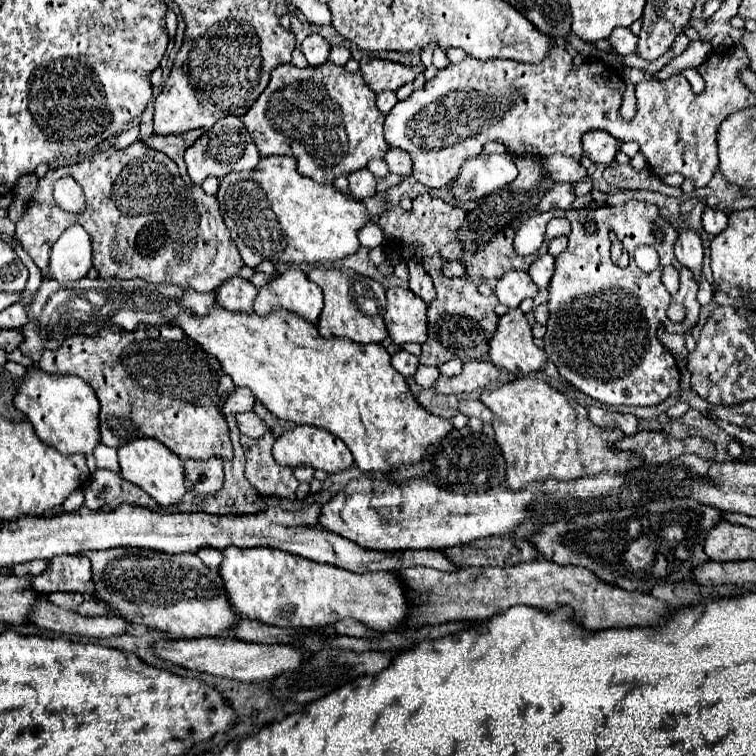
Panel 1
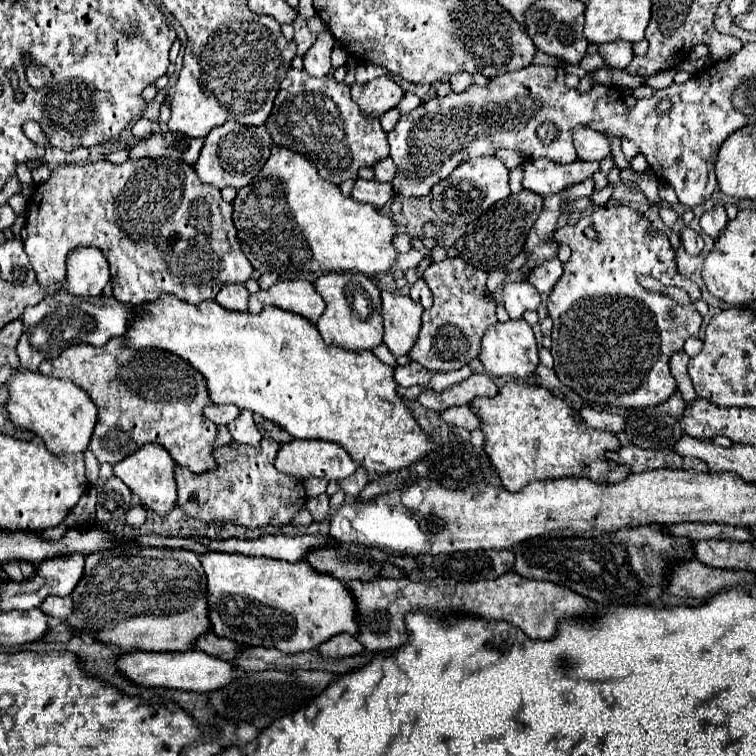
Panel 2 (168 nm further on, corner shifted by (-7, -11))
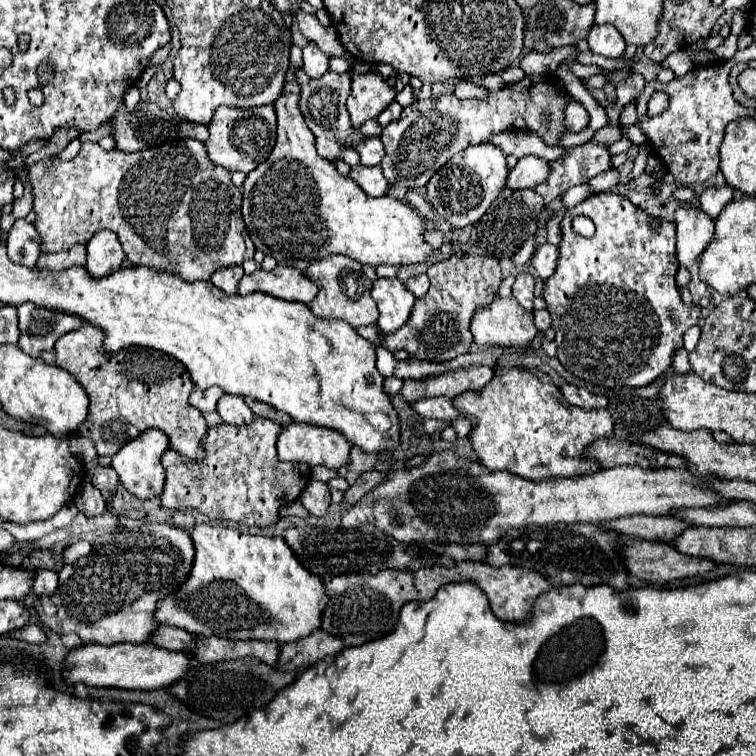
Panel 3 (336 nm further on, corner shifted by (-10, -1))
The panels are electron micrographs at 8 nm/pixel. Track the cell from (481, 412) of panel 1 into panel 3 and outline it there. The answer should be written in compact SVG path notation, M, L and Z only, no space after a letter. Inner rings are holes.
M423 398L423 400L413 402L411 408L423 418L451 420L459 416L459 412L451 406L451 398Z

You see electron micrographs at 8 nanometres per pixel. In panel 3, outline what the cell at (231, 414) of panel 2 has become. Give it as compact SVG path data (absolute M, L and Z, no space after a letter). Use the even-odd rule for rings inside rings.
M211 386L207 390L199 390L195 388L189 396L189 404L199 408L201 412L215 412L215 402L223 396L223 390L219 390L219 386Z

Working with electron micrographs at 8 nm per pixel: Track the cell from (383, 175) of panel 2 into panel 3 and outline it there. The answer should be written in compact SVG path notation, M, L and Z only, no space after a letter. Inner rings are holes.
M363 138L355 150L359 152L363 166L377 166L379 158L383 158L383 144L379 138Z

